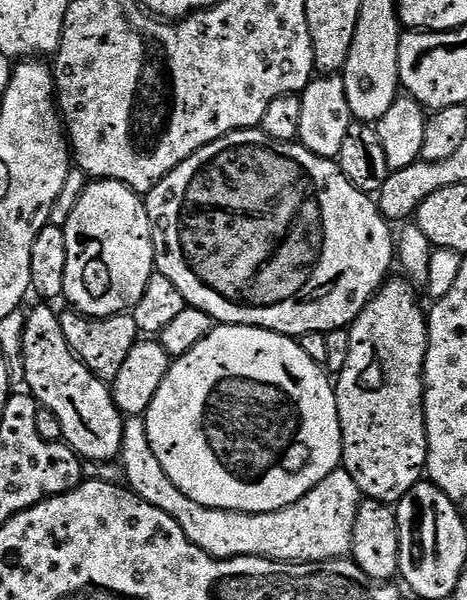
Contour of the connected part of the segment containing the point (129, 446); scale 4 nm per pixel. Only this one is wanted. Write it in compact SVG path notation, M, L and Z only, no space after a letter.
M144 415L125 420L119 464L125 467L128 487L140 500L146 500L151 506L171 514L189 541L212 556L268 556L271 560L312 562L350 555L355 518L363 497L351 474L344 470L327 474L327 478L323 478L323 482L316 484L306 496L299 498L299 502L278 512L251 516L247 512L208 508L187 498L187 494L183 494L183 490L179 490L175 482L167 478L163 466L159 466L159 458L155 458L155 450L151 450Z

